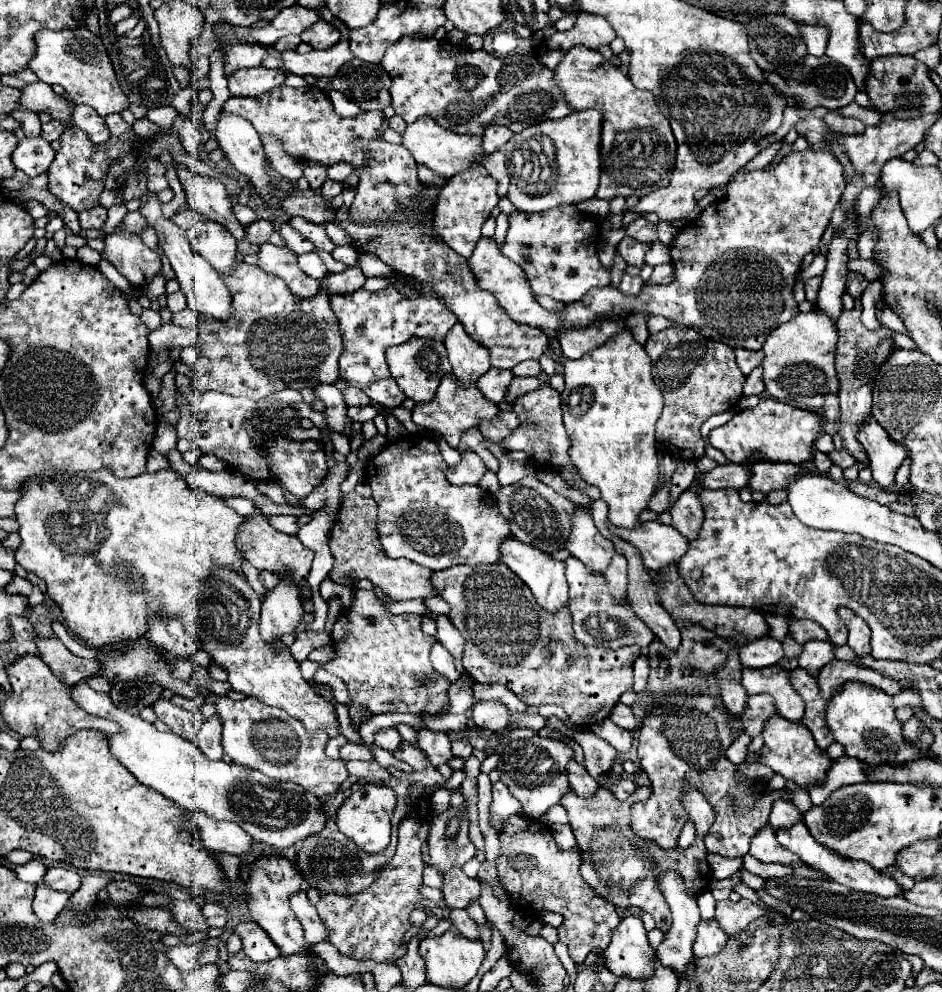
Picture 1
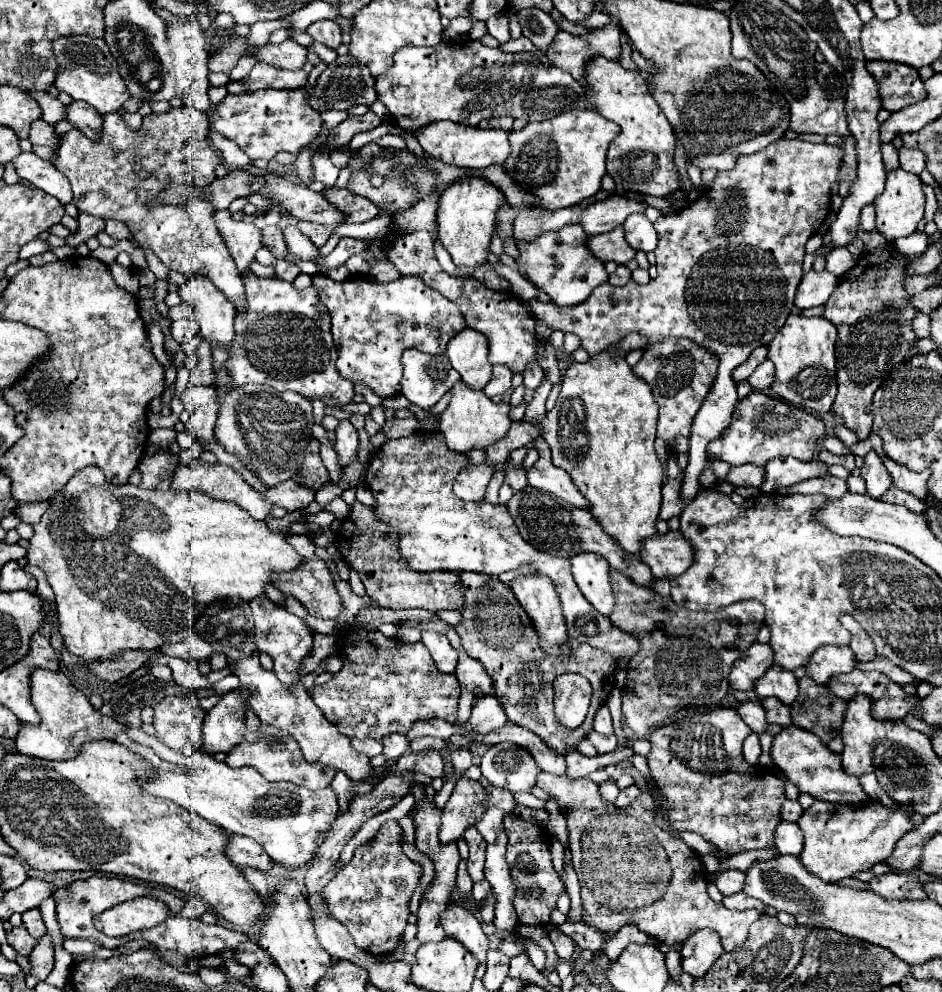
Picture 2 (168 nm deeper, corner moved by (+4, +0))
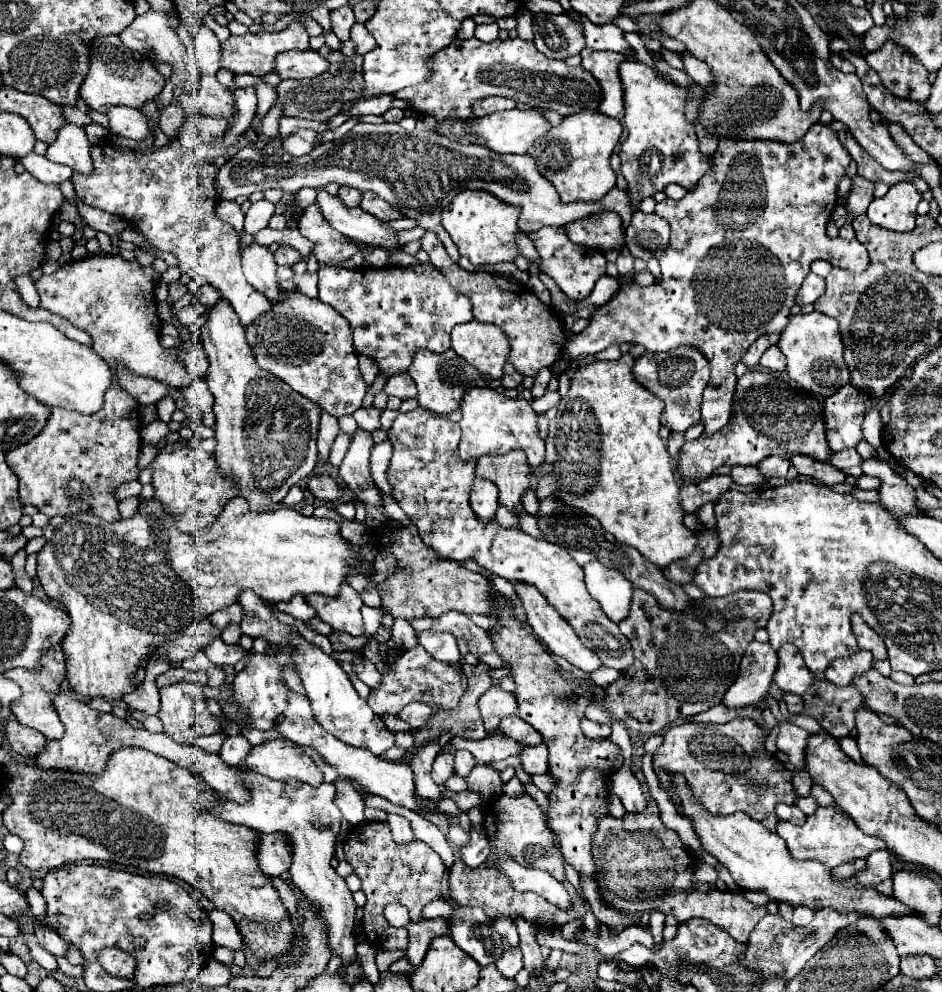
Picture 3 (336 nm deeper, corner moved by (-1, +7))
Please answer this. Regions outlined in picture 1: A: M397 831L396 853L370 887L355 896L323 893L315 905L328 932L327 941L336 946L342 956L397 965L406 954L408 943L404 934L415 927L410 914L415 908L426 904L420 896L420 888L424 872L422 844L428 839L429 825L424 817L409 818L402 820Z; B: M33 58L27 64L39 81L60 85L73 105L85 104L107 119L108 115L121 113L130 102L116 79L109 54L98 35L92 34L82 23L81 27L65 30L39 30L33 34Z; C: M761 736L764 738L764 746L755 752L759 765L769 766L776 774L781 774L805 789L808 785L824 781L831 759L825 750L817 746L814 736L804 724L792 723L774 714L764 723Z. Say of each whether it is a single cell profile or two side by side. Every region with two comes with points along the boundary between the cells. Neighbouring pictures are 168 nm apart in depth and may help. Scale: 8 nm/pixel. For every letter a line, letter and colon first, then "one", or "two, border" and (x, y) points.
A: one
B: one
C: one

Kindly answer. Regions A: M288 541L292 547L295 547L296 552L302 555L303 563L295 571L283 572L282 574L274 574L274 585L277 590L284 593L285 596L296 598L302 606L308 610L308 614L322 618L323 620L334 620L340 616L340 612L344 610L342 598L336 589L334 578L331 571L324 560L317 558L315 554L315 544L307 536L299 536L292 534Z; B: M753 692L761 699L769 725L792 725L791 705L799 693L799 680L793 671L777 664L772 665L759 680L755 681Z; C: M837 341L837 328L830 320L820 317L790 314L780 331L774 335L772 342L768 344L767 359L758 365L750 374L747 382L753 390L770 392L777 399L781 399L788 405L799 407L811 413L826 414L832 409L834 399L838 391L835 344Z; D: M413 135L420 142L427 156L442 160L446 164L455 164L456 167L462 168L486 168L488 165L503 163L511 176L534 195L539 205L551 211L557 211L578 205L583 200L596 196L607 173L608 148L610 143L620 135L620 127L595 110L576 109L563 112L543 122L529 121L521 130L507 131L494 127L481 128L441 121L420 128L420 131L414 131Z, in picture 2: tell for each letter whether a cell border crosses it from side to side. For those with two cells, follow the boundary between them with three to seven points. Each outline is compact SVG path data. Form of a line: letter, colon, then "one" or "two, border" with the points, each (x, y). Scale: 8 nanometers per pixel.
A: one
B: two, border (761, 699), (771, 695), (790, 705)
C: two, border (767, 359), (774, 366), (774, 376), (770, 391)
D: two, border (511, 131), (509, 137), (511, 151), (509, 156), (502, 162)

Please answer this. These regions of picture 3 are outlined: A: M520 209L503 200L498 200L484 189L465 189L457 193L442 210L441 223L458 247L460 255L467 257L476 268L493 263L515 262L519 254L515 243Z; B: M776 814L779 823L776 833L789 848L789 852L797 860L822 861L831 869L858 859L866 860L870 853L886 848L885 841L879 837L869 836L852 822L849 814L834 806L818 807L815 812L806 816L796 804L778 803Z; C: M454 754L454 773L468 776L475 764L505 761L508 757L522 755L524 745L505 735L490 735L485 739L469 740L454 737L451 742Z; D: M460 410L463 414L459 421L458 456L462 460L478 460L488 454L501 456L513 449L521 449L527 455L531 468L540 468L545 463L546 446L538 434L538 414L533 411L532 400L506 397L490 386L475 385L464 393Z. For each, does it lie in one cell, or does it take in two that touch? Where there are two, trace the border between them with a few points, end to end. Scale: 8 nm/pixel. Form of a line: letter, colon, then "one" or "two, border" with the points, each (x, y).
A: one
B: two, border (806, 816), (801, 825), (795, 825), (783, 820), (779, 821)
C: two, border (453, 750), (465, 749), (477, 762)
D: one

